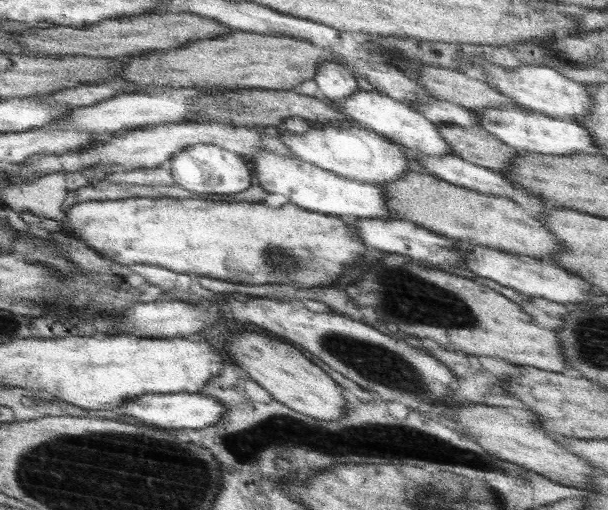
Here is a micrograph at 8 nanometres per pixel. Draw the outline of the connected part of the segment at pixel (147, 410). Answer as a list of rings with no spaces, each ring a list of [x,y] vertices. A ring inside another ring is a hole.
[[[199,392],[146,394],[124,406],[130,415],[134,415],[134,419],[138,417],[144,423],[158,427],[174,427],[174,429],[182,429],[182,427],[202,429],[218,423],[227,414],[227,405],[222,404],[219,399]]]

